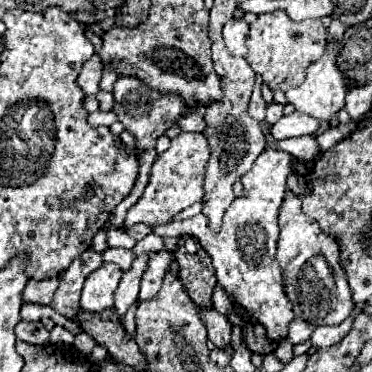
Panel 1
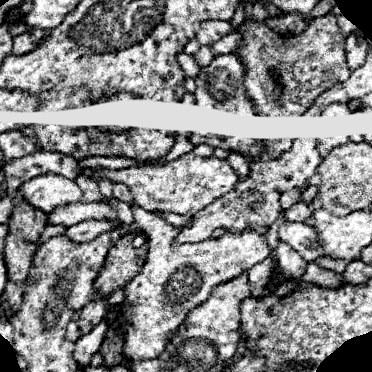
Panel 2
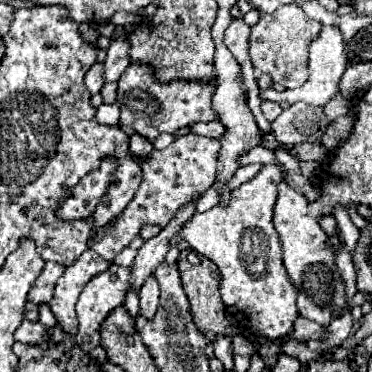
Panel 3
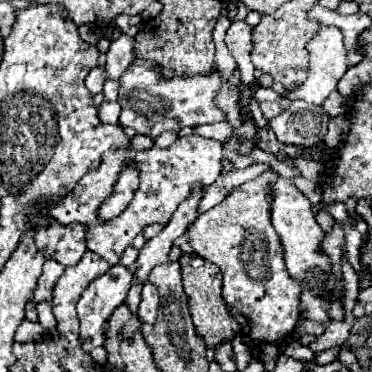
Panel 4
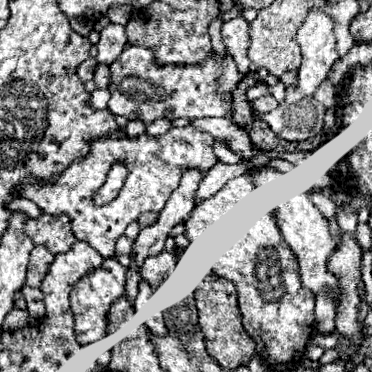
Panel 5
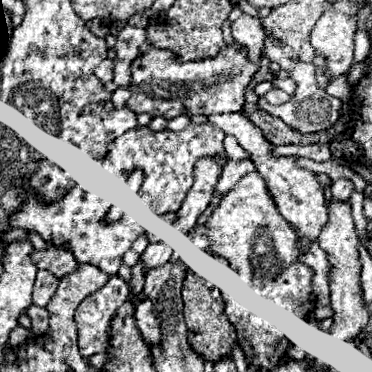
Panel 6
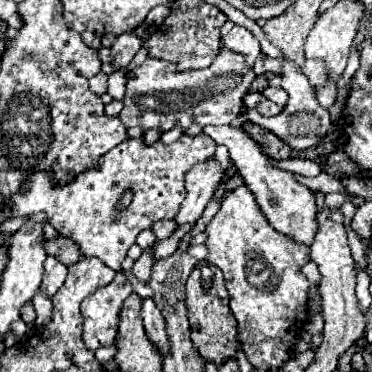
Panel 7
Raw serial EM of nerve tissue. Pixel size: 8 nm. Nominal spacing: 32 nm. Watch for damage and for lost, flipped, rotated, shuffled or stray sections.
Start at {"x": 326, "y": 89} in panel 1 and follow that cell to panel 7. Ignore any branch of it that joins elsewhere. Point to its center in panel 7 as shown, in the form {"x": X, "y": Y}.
{"x": 330, "y": 41}

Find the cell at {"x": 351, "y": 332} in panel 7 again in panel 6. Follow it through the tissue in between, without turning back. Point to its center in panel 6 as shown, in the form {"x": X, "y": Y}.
{"x": 338, "y": 237}

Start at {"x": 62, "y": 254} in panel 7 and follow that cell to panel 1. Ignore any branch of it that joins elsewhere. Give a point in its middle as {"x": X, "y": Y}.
{"x": 52, "y": 180}

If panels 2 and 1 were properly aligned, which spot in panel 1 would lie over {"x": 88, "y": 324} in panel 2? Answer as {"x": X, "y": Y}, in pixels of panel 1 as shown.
{"x": 224, "y": 344}

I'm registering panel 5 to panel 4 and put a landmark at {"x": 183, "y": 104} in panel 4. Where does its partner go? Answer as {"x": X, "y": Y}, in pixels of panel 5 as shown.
{"x": 175, "y": 94}

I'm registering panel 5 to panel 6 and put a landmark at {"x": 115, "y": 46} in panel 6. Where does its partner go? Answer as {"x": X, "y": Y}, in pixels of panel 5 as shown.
{"x": 98, "y": 44}

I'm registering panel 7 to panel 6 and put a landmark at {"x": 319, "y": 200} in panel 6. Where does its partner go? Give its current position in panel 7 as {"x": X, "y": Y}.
{"x": 311, "y": 213}

